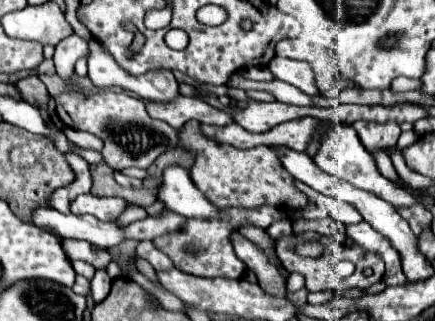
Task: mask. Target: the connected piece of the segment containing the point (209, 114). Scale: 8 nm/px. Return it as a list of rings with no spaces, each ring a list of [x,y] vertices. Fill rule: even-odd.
[[[178,95],[168,105],[146,103],[146,109],[148,109],[150,117],[166,121],[174,129],[180,129],[190,119],[196,119],[204,125],[218,125],[218,127],[234,123],[234,117],[230,113],[212,107],[202,99],[192,99],[192,97],[182,97],[182,95]]]

